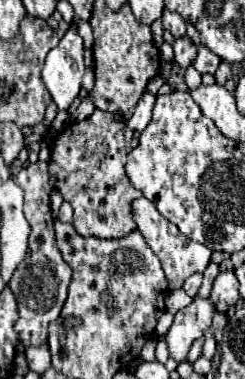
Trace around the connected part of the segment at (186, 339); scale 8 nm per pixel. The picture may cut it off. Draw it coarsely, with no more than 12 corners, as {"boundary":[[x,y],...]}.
{"boundary":[[198,295],[174,315],[166,333],[170,357],[184,361],[210,331],[212,301]]}

